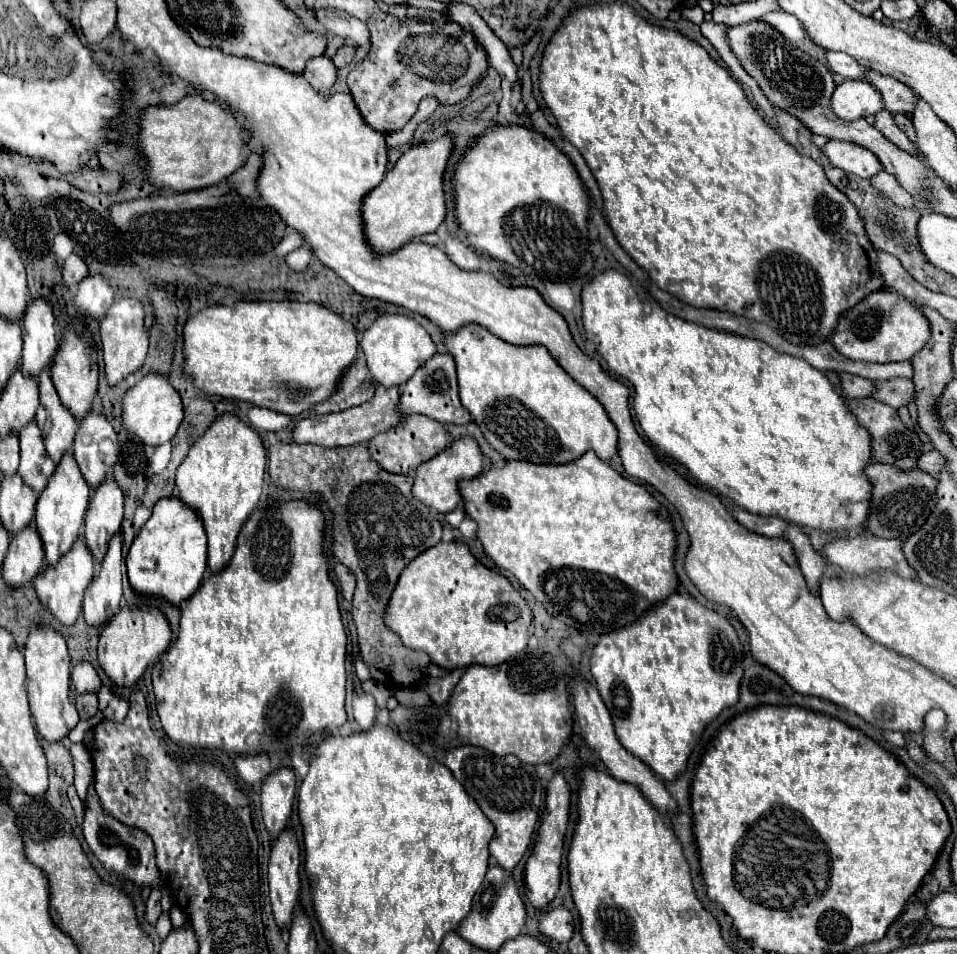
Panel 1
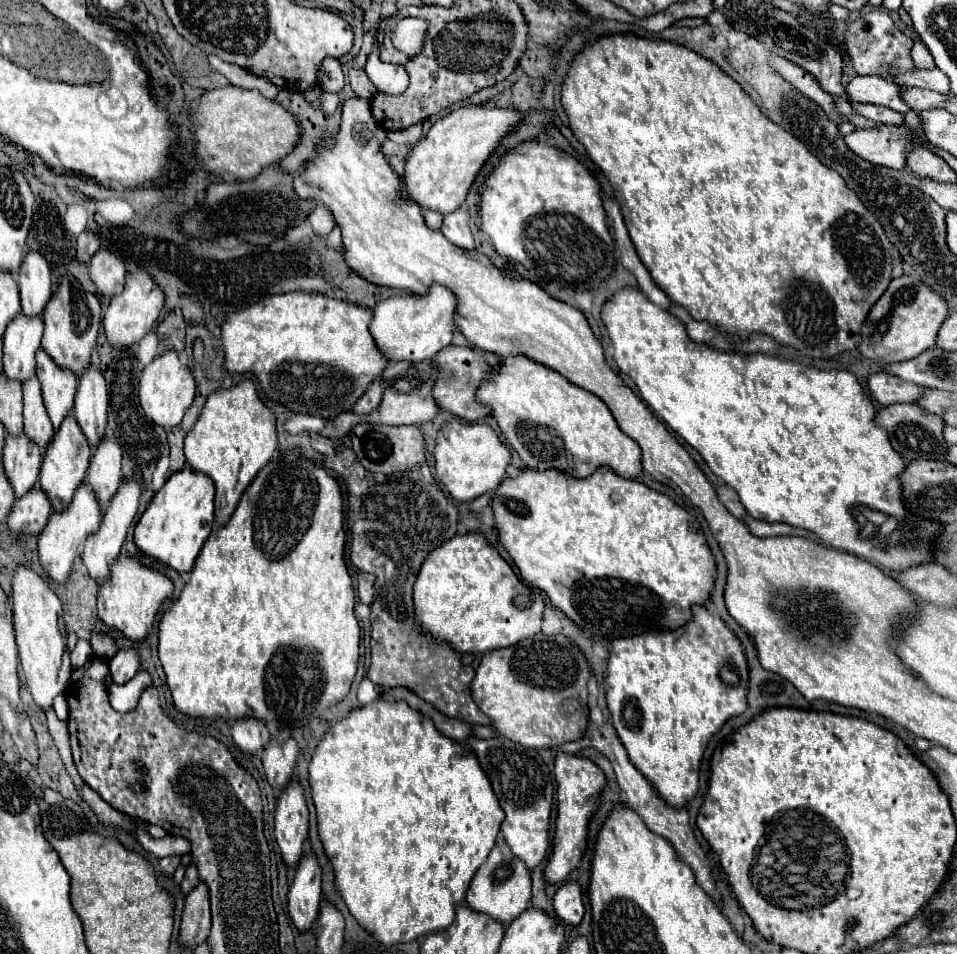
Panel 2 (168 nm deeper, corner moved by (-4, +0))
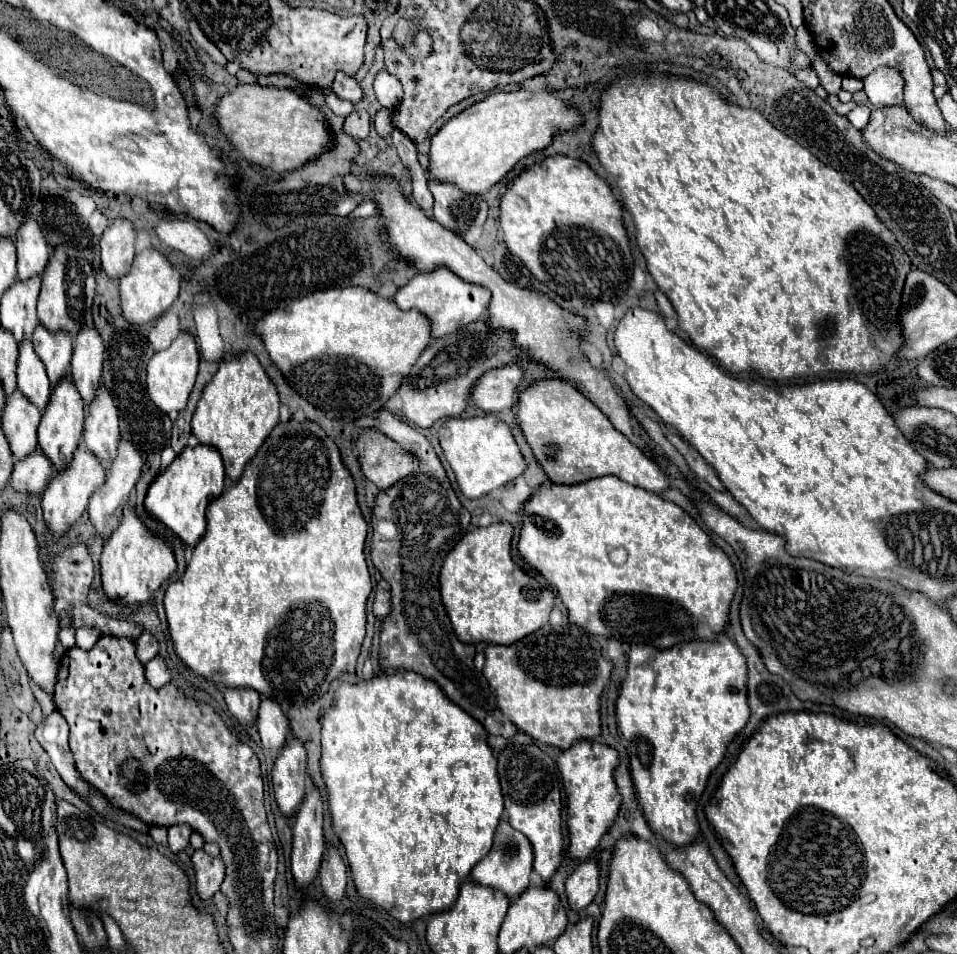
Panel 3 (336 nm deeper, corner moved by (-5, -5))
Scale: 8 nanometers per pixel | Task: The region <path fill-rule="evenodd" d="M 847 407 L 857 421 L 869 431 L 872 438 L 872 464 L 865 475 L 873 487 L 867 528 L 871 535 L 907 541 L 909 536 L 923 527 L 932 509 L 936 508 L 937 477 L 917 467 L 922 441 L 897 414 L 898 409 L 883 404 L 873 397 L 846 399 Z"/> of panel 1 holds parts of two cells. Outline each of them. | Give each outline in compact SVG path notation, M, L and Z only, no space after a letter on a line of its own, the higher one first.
M873 397L862 399L846 399L847 407L857 418L857 421L869 431L872 438L872 461L892 464L902 470L912 470L917 467L921 453L922 441L897 414L898 409L883 404Z
M872 462L867 466L865 475L869 477L873 487L870 515L867 528L871 535L881 538L907 541L909 536L923 527L932 509L936 508L937 477L918 467L902 470L892 464Z

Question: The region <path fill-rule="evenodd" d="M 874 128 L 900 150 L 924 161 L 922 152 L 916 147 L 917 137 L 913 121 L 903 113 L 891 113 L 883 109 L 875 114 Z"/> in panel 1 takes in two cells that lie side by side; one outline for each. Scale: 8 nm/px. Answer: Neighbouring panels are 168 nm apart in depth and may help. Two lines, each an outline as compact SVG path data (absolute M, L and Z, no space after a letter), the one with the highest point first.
M883 109L875 114L874 128L883 134L889 142L895 144L900 150L908 152L909 155L915 156L918 160L924 161L922 152L916 147L916 143L911 143L904 132L895 124L893 113Z
M893 113L893 120L900 130L905 133L907 138L911 140L911 143L917 143L917 137L912 119L905 116L903 113Z

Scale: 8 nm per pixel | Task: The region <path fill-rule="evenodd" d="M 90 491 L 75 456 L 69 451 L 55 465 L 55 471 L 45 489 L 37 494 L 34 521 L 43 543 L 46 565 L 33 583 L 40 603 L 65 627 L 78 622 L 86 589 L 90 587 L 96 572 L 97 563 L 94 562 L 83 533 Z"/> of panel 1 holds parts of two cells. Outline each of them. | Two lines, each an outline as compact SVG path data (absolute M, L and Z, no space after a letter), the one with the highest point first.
M72 451L67 452L55 465L55 471L51 474L45 489L37 494L34 521L36 531L40 534L40 541L43 543L46 563L58 563L78 541L79 533L83 532L90 491L89 483L84 480L75 456Z
M79 533L78 541L70 552L62 556L62 559L55 564L48 564L43 567L35 579L34 586L39 597L40 603L48 608L52 616L58 620L61 625L71 627L82 613L83 600L86 596L86 589L90 587L91 580L94 579L97 563L94 562L91 550L87 547L84 540L84 533Z

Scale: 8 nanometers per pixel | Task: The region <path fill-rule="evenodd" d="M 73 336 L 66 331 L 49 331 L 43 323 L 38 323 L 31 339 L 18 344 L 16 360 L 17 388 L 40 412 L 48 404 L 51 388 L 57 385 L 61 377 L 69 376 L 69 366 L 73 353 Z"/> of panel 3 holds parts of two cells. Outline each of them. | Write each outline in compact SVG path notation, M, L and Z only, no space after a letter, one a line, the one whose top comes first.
M38 323L31 340L33 347L44 363L51 388L61 377L69 376L69 366L73 353L73 336L66 331L49 331L43 323Z
M24 339L18 344L16 379L19 391L43 412L50 397L51 381L31 339Z

